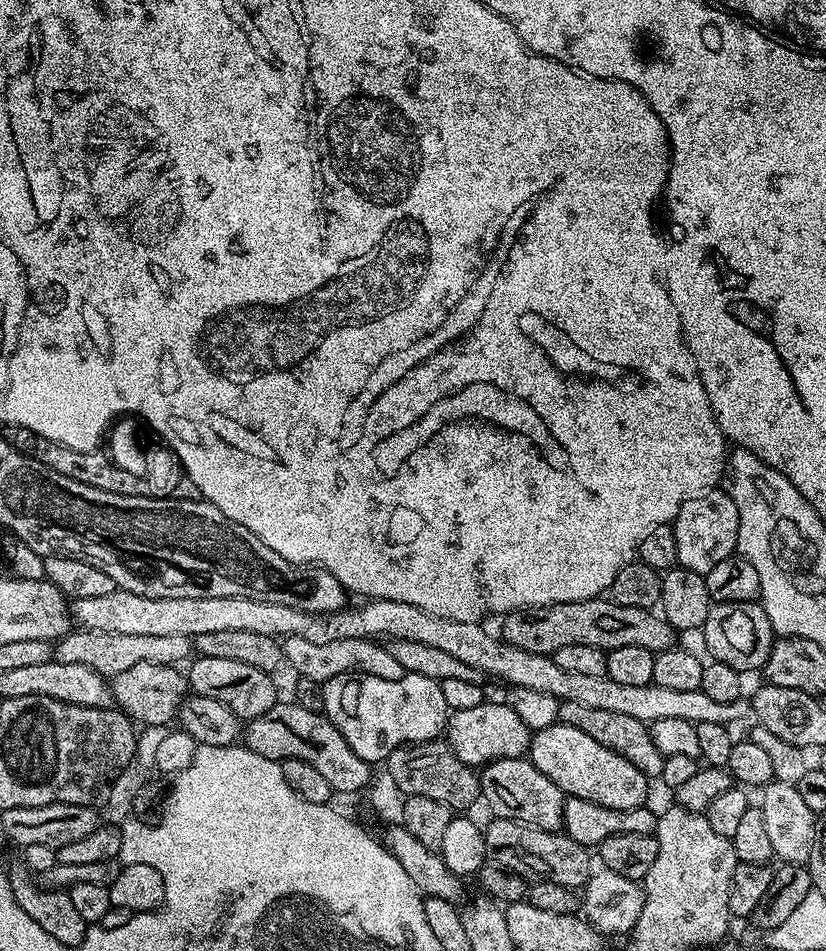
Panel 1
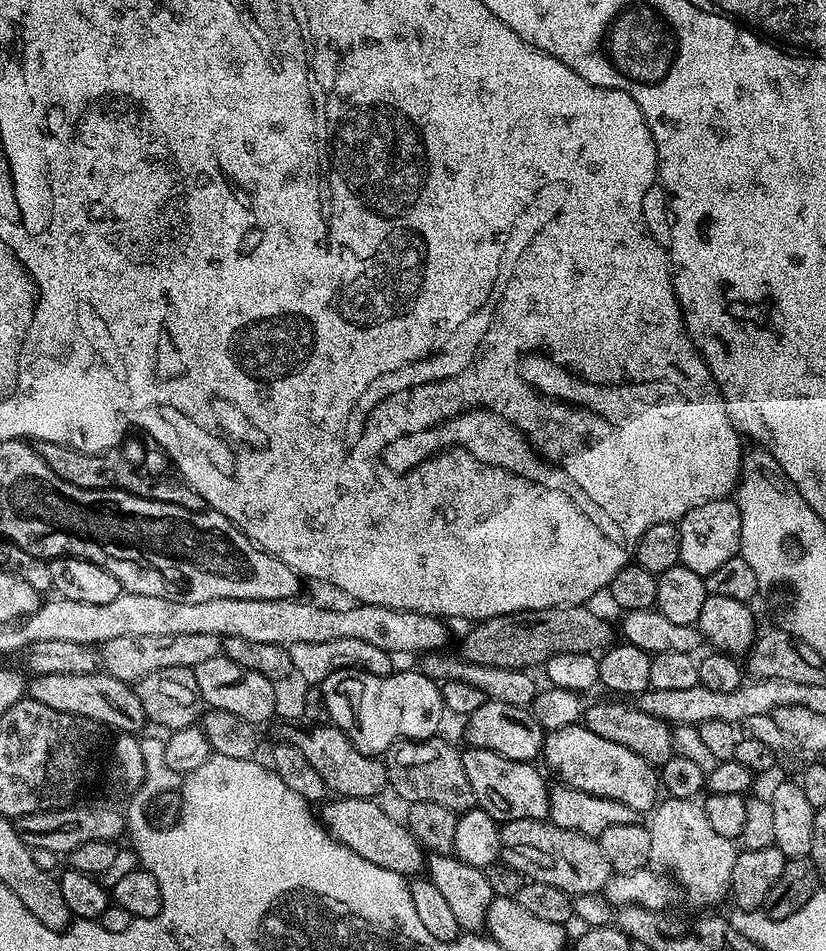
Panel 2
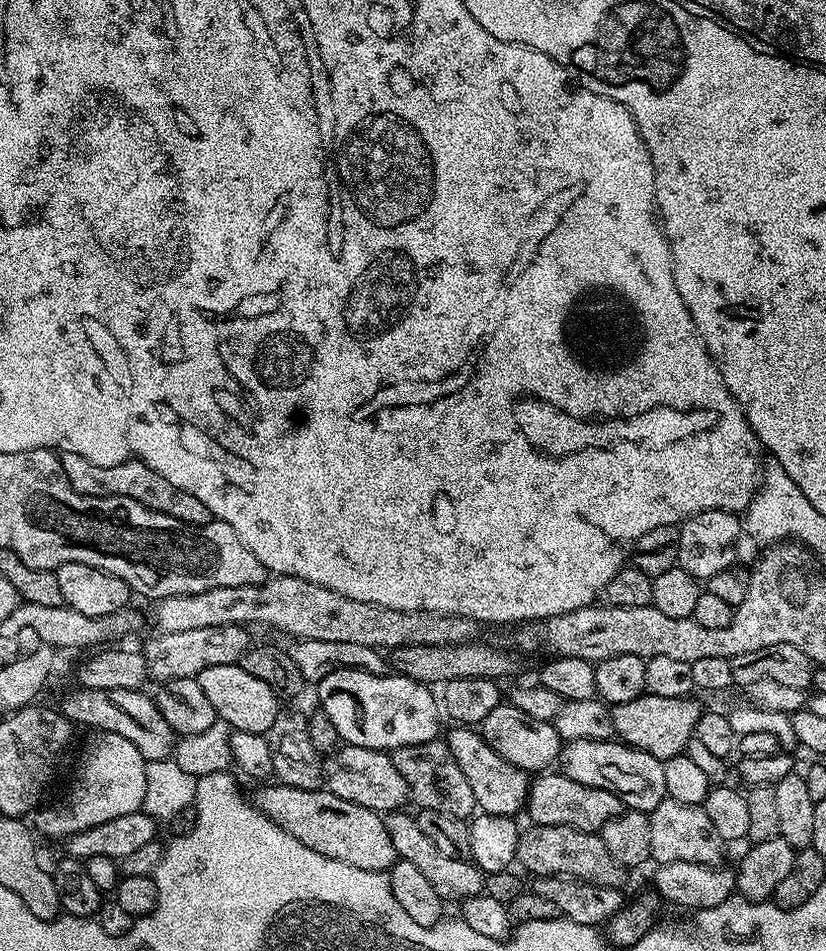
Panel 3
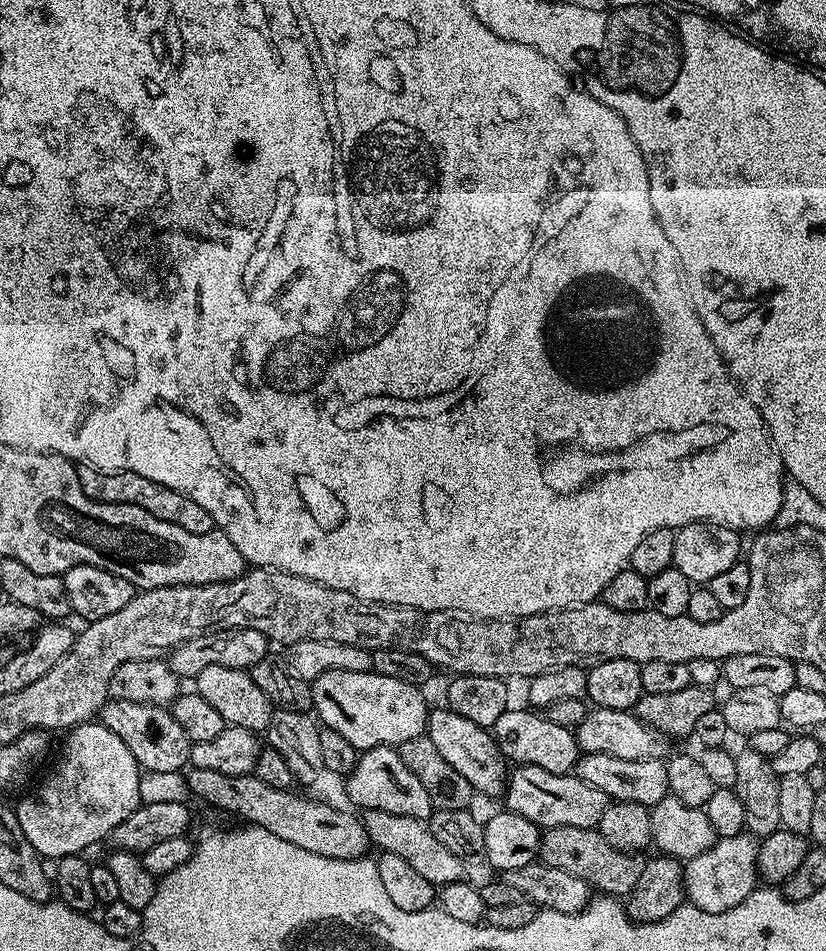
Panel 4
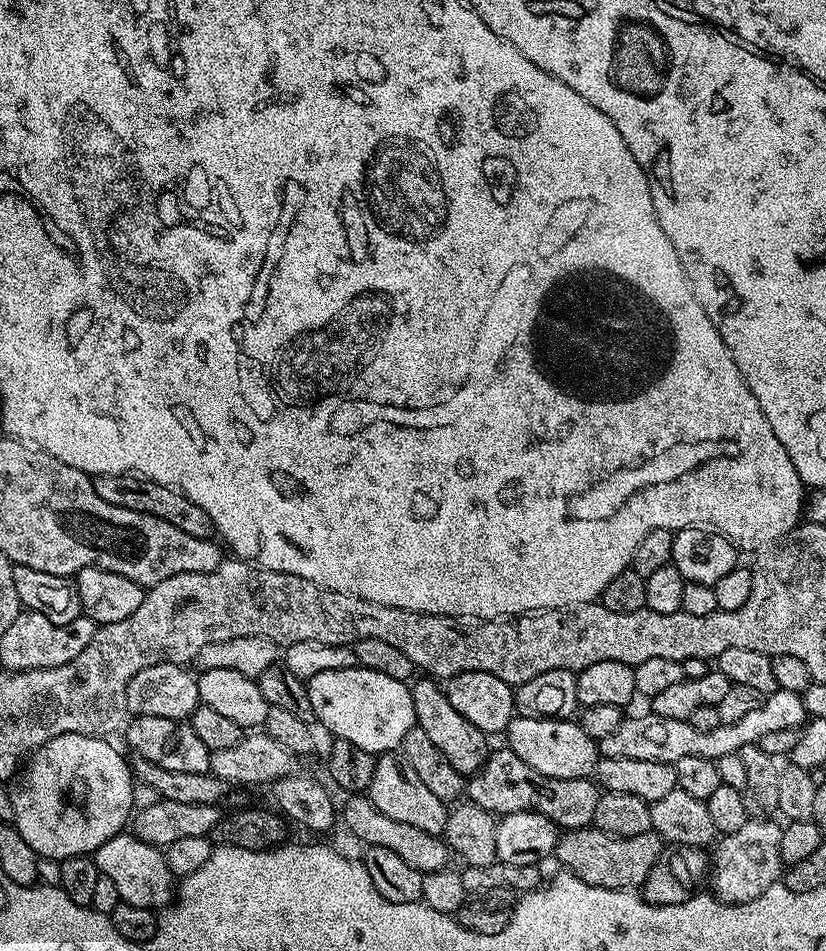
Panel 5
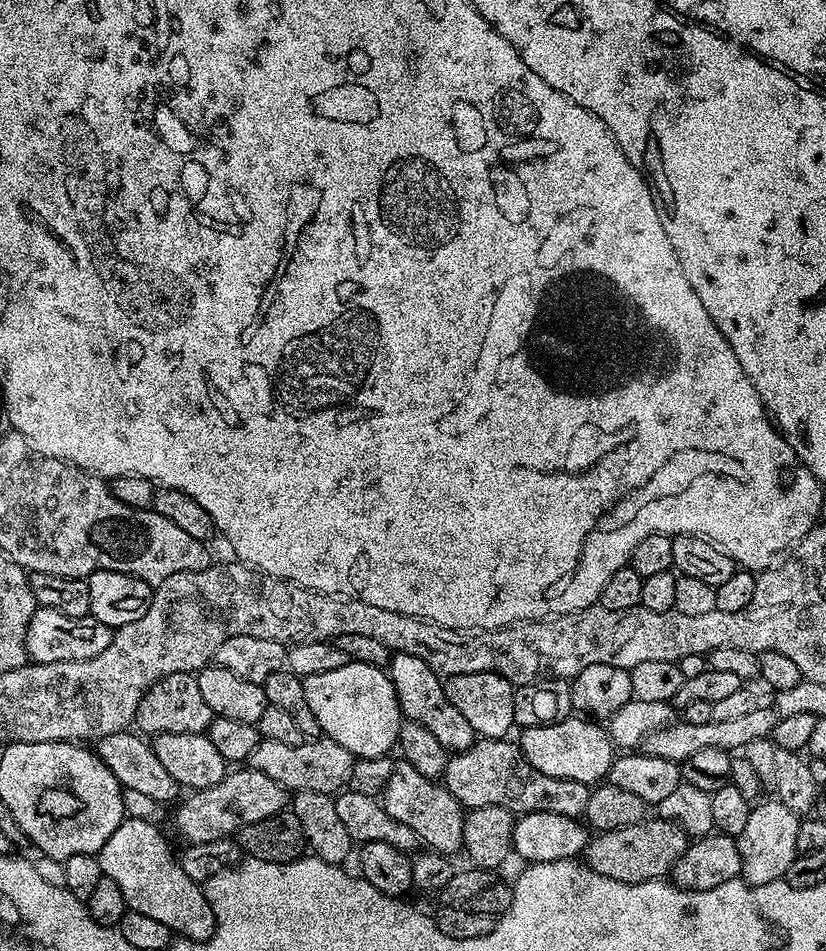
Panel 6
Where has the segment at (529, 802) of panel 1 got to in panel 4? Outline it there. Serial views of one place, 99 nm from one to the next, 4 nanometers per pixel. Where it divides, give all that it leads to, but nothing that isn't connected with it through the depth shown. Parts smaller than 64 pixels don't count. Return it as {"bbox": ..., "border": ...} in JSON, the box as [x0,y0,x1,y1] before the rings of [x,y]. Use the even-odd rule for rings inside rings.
{"bbox":[426,706,510,797],"border":[[[441,706],[429,711],[426,734],[430,742],[434,742],[438,754],[442,754],[442,758],[446,758],[446,762],[450,762],[450,766],[454,766],[454,770],[458,770],[458,774],[462,774],[466,782],[470,782],[473,793],[503,797],[510,768],[489,729],[462,718],[462,714],[453,712],[447,706]]]}

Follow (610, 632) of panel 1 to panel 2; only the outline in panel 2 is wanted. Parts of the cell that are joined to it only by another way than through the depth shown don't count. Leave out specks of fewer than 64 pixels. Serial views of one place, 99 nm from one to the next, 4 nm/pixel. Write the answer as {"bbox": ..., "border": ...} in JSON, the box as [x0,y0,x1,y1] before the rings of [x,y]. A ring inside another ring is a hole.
{"bbox":[462,606,608,670],"border":[[[561,606],[533,612],[514,612],[507,616],[491,616],[469,628],[472,629],[464,640],[462,652],[463,659],[469,664],[525,670],[531,669],[531,664],[539,665],[559,652],[595,653],[596,644],[602,643],[608,636],[607,626],[588,606]]]}

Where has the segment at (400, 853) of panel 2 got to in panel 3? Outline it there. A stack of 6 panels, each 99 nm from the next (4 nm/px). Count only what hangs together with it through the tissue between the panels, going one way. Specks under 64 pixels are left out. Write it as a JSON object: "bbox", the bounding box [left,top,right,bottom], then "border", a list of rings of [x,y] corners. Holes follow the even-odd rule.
{"bbox":[254,782,398,872],"border":[[[268,782],[257,788],[260,789],[254,799],[255,807],[310,850],[371,872],[384,872],[396,863],[398,857],[394,842],[386,830],[385,817],[381,813],[338,798],[327,790],[311,792],[279,782]]]}

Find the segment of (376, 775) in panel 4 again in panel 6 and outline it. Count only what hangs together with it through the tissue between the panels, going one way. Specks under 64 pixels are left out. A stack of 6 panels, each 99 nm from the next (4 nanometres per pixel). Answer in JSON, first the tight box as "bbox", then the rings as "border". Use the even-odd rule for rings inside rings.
{"bbox":[382,762,465,854],"border":[[[403,762],[393,763],[392,773],[382,793],[382,803],[390,814],[390,818],[398,818],[398,822],[410,826],[410,830],[414,830],[417,841],[421,845],[427,846],[431,851],[453,854],[452,852],[459,853],[463,849],[462,830],[464,829],[465,809],[460,807],[458,801],[449,794],[443,783],[432,781],[422,774],[418,774],[418,770],[414,770],[414,766]]]}

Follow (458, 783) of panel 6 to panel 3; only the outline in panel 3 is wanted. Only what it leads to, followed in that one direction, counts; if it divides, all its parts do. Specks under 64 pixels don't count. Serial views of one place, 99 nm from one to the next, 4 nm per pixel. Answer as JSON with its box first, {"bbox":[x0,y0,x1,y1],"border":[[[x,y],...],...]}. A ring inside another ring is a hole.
{"bbox":[526,774,625,834],"border":[[[552,774],[537,775],[528,789],[526,813],[533,825],[566,826],[596,834],[602,826],[606,826],[606,822],[610,822],[610,818],[625,811],[624,804],[614,794],[610,794],[610,790],[582,786],[582,782],[574,782],[563,774],[548,775]]]}

